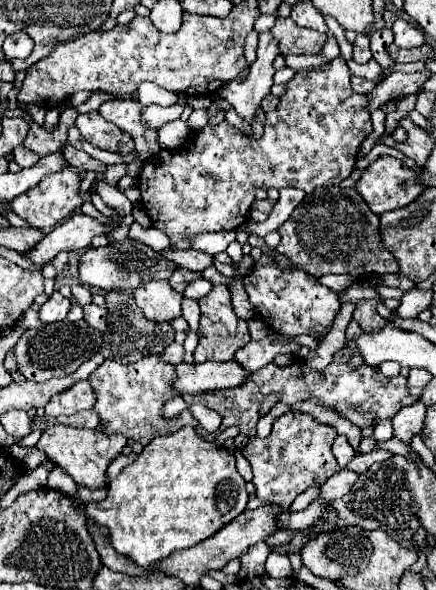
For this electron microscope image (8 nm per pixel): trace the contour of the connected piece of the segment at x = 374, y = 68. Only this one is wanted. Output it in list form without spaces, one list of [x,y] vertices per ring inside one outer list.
[[[373,58],[367,64],[355,64],[353,60],[349,60],[349,70],[353,76],[361,76],[367,80],[379,80],[381,78],[381,66]]]

